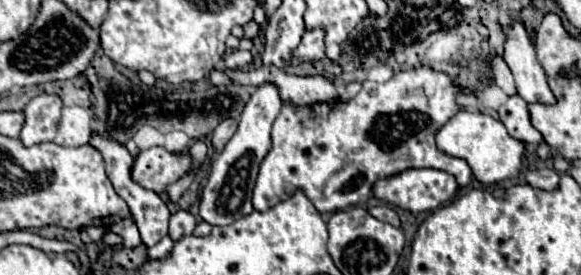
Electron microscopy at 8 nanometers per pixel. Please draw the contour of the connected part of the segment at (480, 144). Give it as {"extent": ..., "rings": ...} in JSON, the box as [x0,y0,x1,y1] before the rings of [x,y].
{"extent":[435,111,525,185],"rings":[[[457,111],[435,135],[437,149],[445,155],[459,157],[467,161],[477,181],[483,185],[493,185],[505,179],[513,179],[521,171],[521,157],[525,153],[525,145],[521,141],[515,141],[505,125],[481,111]]]}

